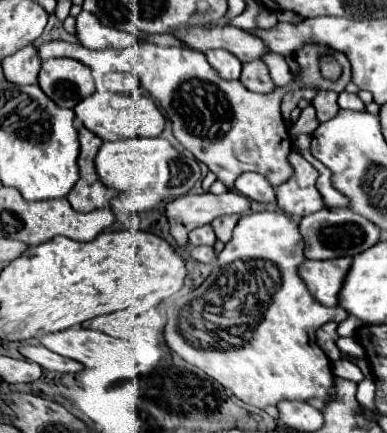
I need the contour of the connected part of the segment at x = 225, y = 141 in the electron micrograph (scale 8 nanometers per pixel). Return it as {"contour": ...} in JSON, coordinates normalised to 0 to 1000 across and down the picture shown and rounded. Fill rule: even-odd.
{"contour":[[[127,95],[101,109],[106,136],[178,132],[225,150],[240,169],[271,173],[287,164],[354,169],[364,178],[364,201],[416,242],[426,266],[447,284],[447,312],[488,344],[509,372],[530,376],[561,409],[587,427],[607,432],[607,413],[623,400],[654,395],[674,400],[705,432],[721,432],[747,409],[757,409],[757,386],[742,372],[752,353],[752,312],[731,284],[721,238],[742,210],[757,206],[835,206],[881,215],[907,187],[902,136],[866,118],[824,104],[788,99],[783,113],[762,118],[762,141],[778,141],[778,169],[762,173],[762,187],[742,201],[716,201],[705,215],[654,215],[623,196],[623,187],[571,187],[550,155],[535,145],[530,127],[499,113],[473,109],[411,109],[380,95],[354,95],[323,113],[276,113],[276,118],[230,118],[204,99]],[[860,127],[886,150],[886,173],[876,187],[845,187],[824,169],[824,132]]]}

